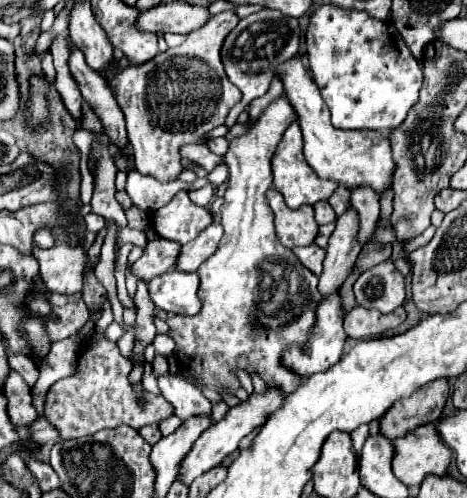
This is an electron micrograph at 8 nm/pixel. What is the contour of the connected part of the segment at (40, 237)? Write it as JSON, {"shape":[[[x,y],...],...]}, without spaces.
{"shape":[[[45,228],[38,230],[33,235],[33,240],[37,243],[40,248],[48,248],[55,245],[55,240],[51,236],[51,228]]]}

